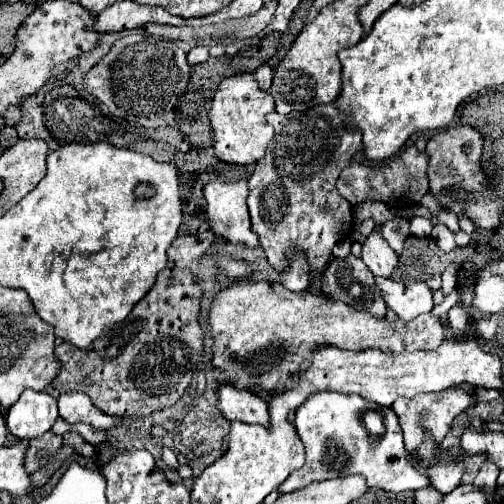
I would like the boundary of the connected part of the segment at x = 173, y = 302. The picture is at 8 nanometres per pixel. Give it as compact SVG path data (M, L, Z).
M202 231L190 237L176 237L168 249L170 255L170 269L166 269L164 279L158 277L152 291L132 309L130 317L124 319L120 325L114 325L106 335L96 339L88 349L76 349L68 341L56 347L56 357L62 363L62 371L54 379L52 387L56 391L82 391L86 393L92 403L104 411L106 415L128 415L128 417L146 417L154 411L166 409L174 405L180 395L190 387L198 363L202 357L202 329L198 325L198 309L202 289L196 285L196 273L200 267L200 257L214 241L214 233Z

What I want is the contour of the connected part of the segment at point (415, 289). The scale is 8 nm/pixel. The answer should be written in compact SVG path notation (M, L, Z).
M376 277L376 285L380 287L386 305L402 321L412 321L418 315L434 309L434 293L424 281L412 281L410 285L404 285L404 281Z

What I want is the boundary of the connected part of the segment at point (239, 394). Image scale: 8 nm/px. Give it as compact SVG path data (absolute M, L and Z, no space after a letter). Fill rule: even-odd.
M220 385L216 389L218 407L228 421L244 421L244 423L260 423L268 425L268 403L248 389L238 389L234 385Z

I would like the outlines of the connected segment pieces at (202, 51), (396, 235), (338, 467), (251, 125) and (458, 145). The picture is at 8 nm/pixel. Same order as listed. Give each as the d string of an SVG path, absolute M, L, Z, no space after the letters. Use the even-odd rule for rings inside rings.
M196 45L190 49L188 53L188 63L190 65L196 65L196 63L202 63L206 61L210 55L222 55L224 53L224 45Z
M394 217L390 221L386 221L384 225L380 225L380 233L382 237L388 241L388 245L400 253L400 249L404 247L404 239L410 235L410 229L408 229L408 221L402 219L402 217Z
M314 393L296 409L298 437L306 447L306 463L294 471L284 485L280 485L280 493L296 491L312 481L336 479L344 475L362 475L368 487L378 487L384 491L400 493L412 487L430 487L430 479L418 473L418 467L412 461L412 455L406 451L402 441L402 429L396 413L390 407L370 405L362 397L356 395L340 395L340 393ZM366 411L380 411L384 415L386 433L380 439L372 439L362 423L362 415Z
M252 73L226 77L214 95L212 109L208 113L212 131L214 131L214 149L216 157L226 163L248 165L264 157L268 143L274 137L274 129L266 123L266 115L274 111L274 99L268 91L258 87L258 81Z
M470 125L438 131L428 139L426 153L430 157L428 163L430 193L438 199L438 203L442 207L452 209L454 213L466 213L482 229L496 229L502 217L502 201L484 181L484 173L480 167L480 155L482 155L480 133Z

